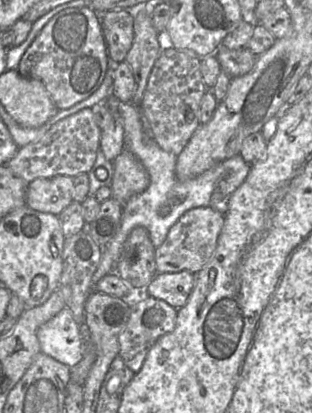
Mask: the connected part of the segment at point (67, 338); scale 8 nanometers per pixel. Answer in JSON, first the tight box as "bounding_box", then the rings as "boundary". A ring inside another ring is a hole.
{"bounding_box":[37,306,84,367],"boundary":[[[67,306],[39,327],[37,337],[42,353],[69,367],[75,366],[83,358],[84,341],[81,334],[81,326],[76,323],[72,311]]]}

